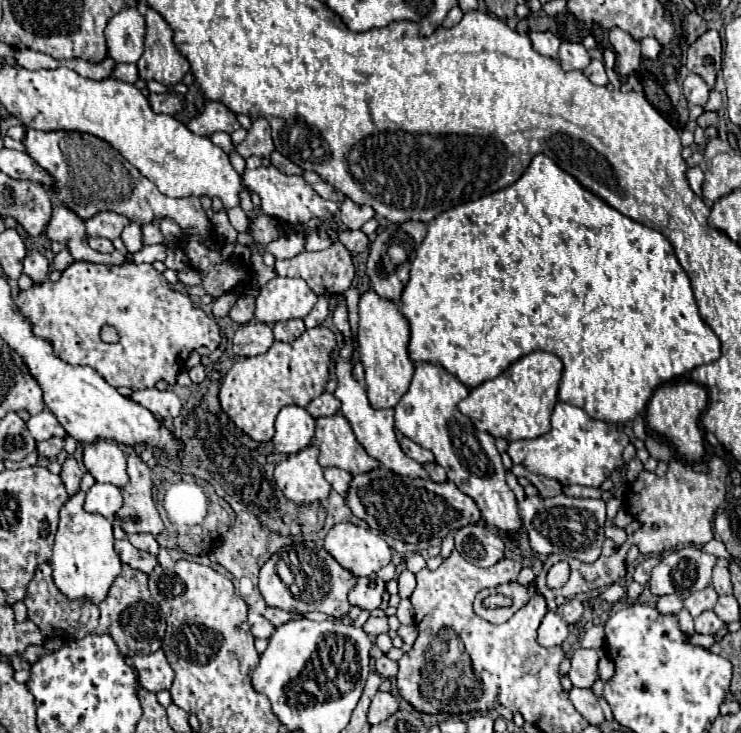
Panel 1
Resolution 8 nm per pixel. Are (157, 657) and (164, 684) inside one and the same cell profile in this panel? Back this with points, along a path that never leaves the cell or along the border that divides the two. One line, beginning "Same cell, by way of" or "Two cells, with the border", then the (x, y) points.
Same cell, by way of (168, 678)

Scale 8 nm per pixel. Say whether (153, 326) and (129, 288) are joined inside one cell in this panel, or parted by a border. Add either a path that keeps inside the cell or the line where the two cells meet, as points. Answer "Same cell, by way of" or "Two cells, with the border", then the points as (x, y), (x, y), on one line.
Same cell, by way of (146, 308)

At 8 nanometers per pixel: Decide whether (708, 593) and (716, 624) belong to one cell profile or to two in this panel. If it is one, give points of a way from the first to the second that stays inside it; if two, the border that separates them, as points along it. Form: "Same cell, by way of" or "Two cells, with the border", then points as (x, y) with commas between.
Two cells, with the border (694, 619), (697, 618), (697, 616), (700, 616), (703, 612), (706, 612), (707, 610), (713, 610)

